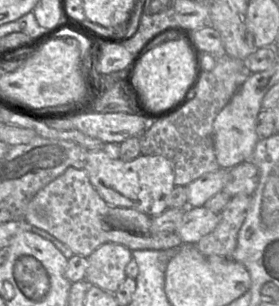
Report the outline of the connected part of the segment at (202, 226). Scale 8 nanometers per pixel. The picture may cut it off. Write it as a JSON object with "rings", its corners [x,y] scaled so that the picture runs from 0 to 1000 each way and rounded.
{"rings":[[[731,673],[674,676],[627,761],[638,765],[656,797],[699,797],[774,745],[785,725],[785,699]]]}

